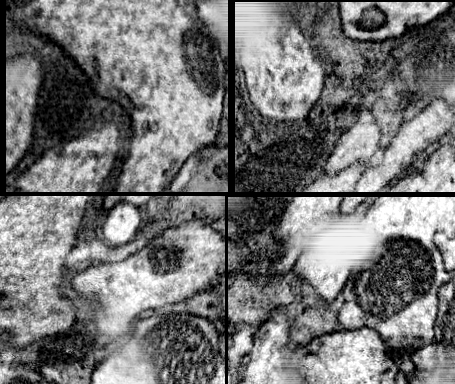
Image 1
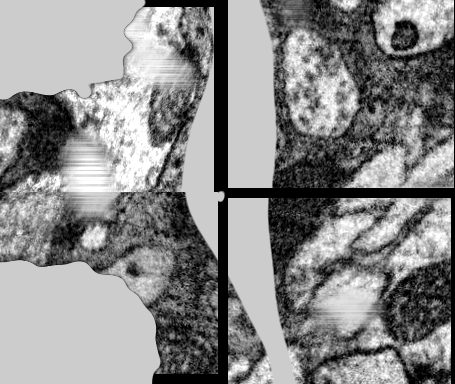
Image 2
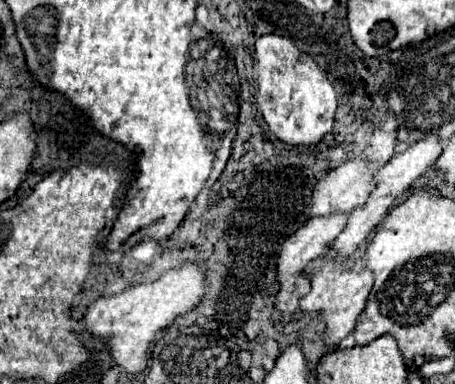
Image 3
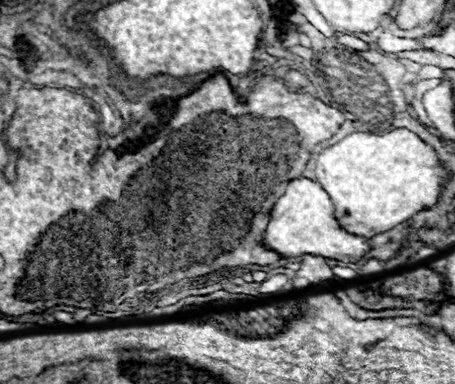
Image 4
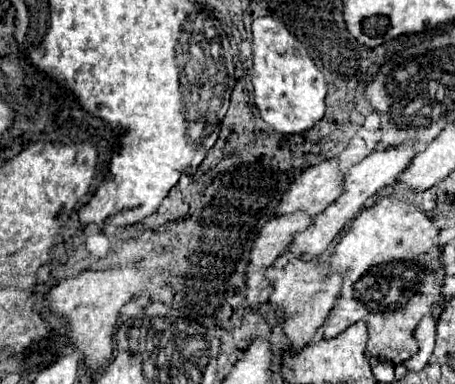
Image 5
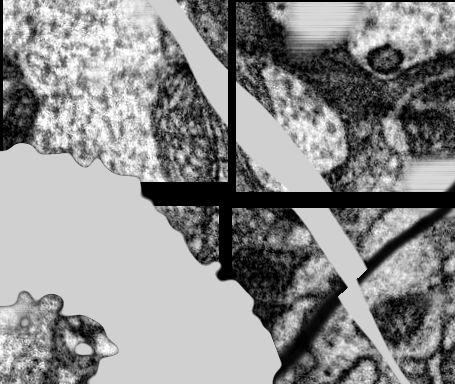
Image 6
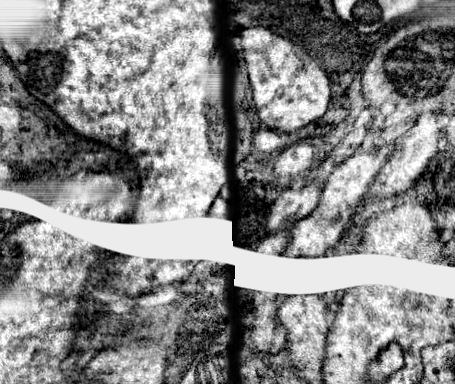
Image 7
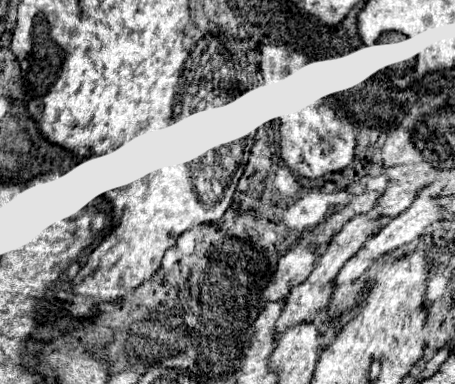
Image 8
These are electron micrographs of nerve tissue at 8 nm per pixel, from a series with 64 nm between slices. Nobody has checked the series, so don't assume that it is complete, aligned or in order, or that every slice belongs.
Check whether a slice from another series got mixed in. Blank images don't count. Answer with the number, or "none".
4

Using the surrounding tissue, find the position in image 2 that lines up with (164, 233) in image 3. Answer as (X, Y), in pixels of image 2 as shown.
(109, 226)

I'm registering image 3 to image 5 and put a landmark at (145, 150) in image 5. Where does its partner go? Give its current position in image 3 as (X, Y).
(158, 177)

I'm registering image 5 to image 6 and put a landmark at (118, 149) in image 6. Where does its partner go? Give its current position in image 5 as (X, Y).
(130, 79)

